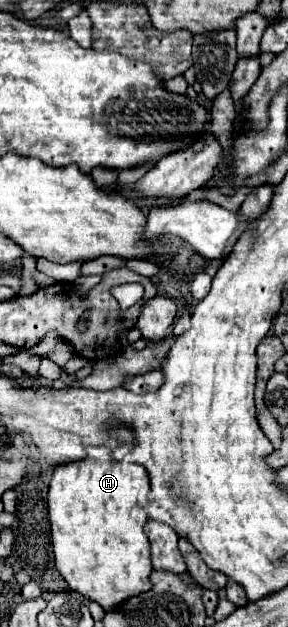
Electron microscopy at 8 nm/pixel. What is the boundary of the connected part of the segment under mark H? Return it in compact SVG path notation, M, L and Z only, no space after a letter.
M101 448L99 458L57 466L49 484L49 522L57 570L71 590L97 602L103 610L113 610L113 606L119 606L125 598L151 590L149 576L153 572L151 546L143 532L149 502L147 472L139 464L111 458L111 452L113 450Z

